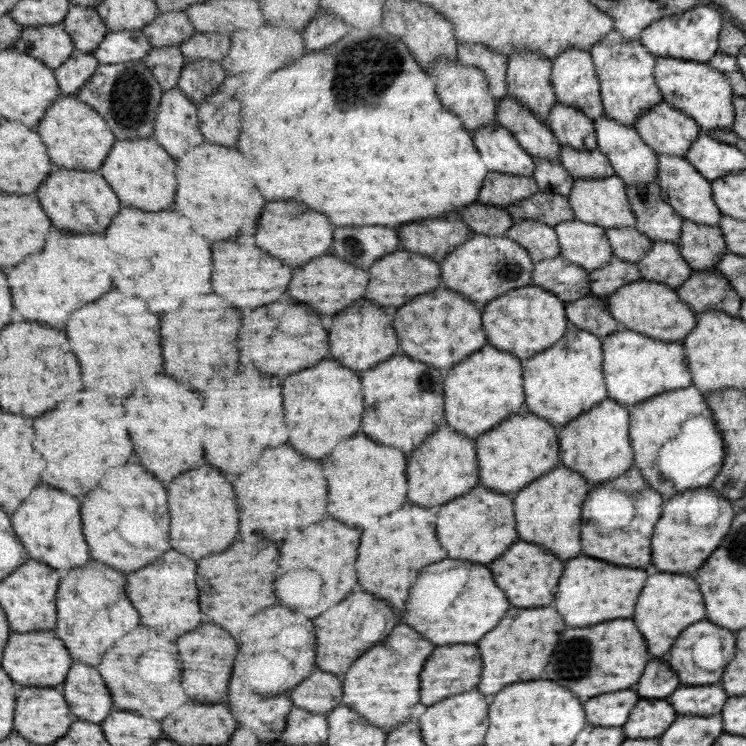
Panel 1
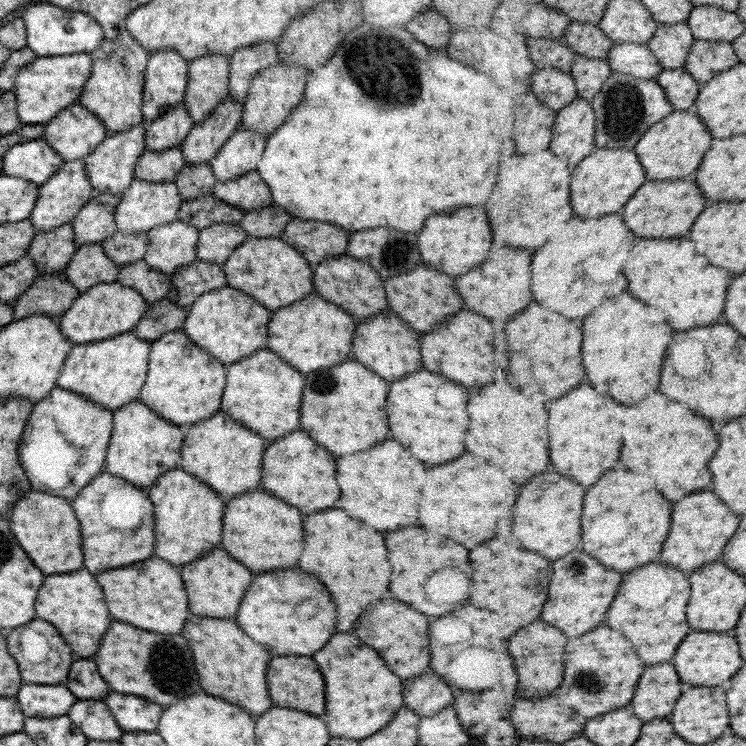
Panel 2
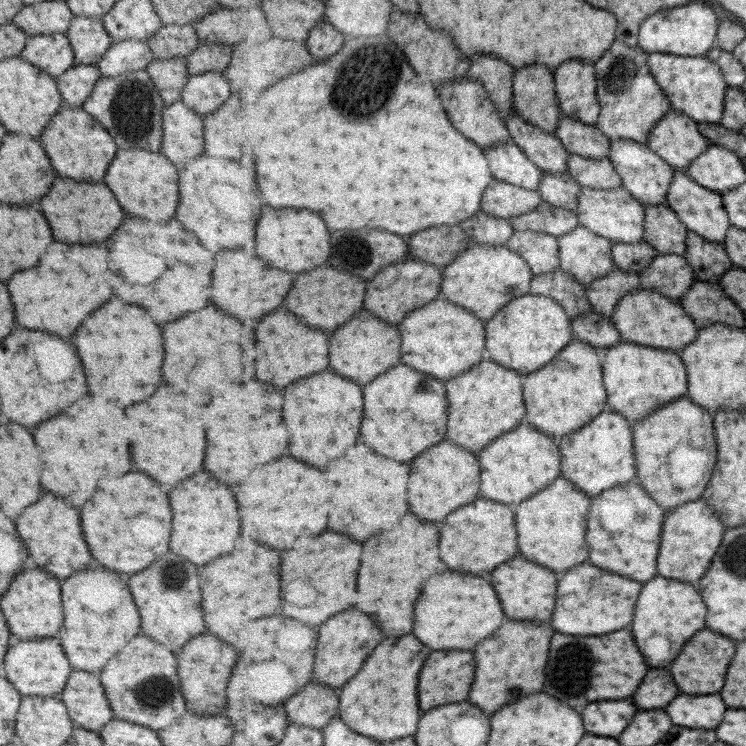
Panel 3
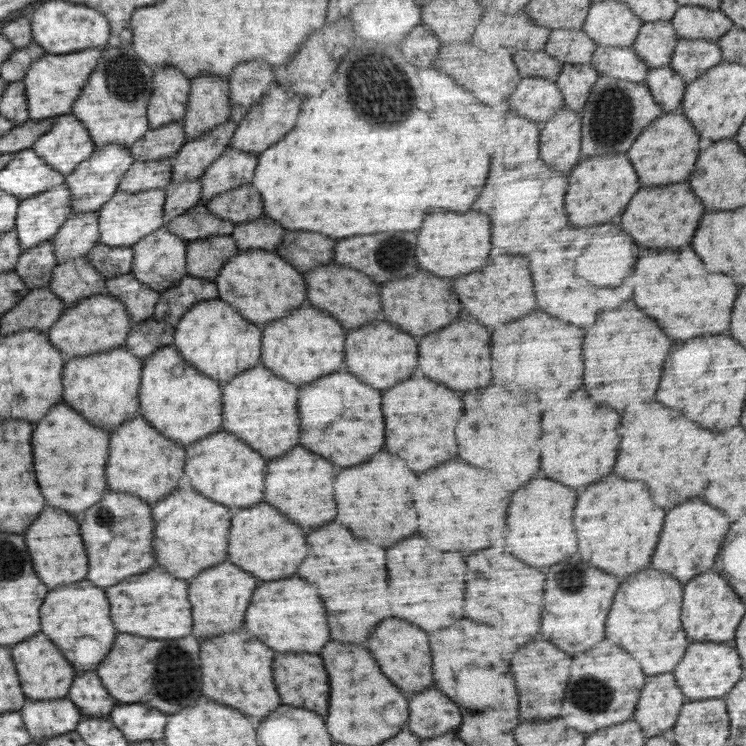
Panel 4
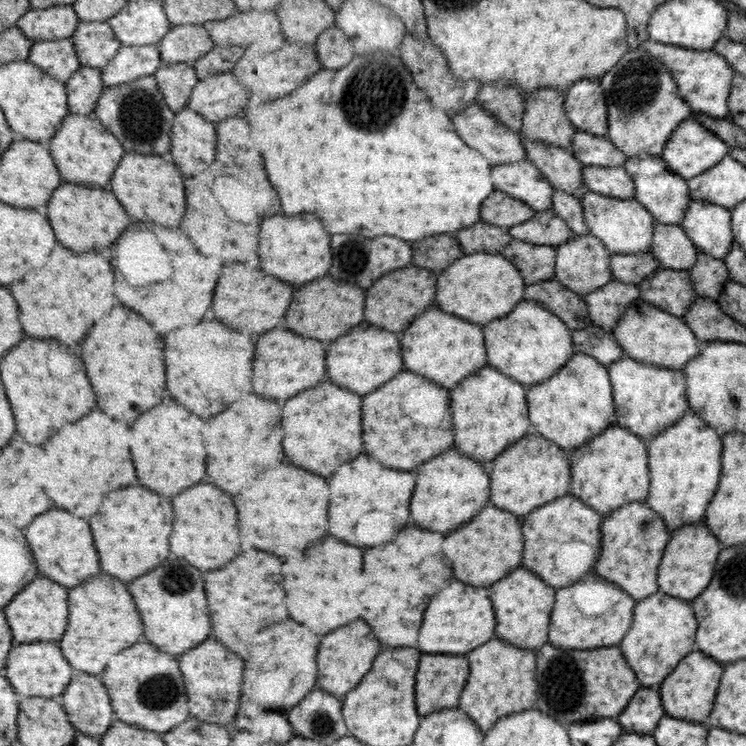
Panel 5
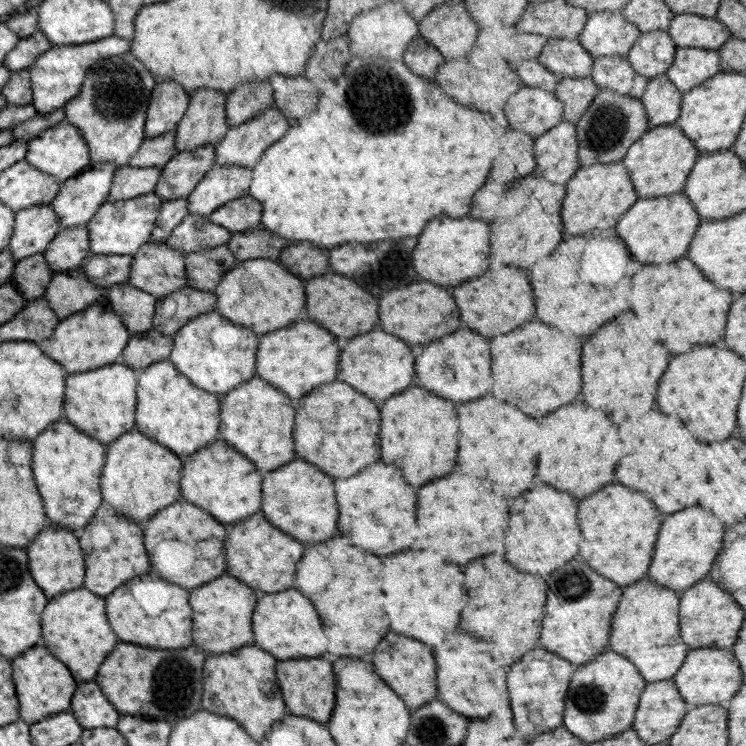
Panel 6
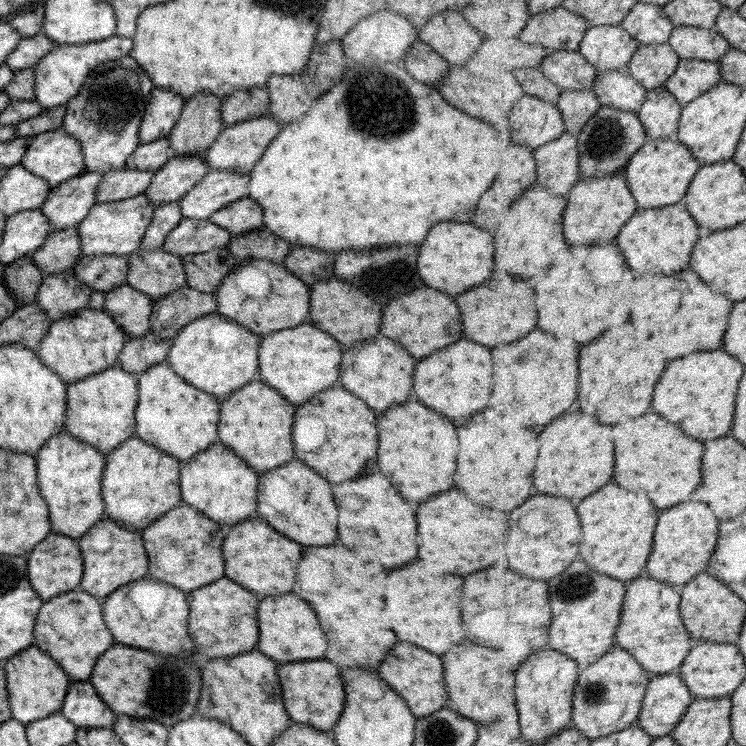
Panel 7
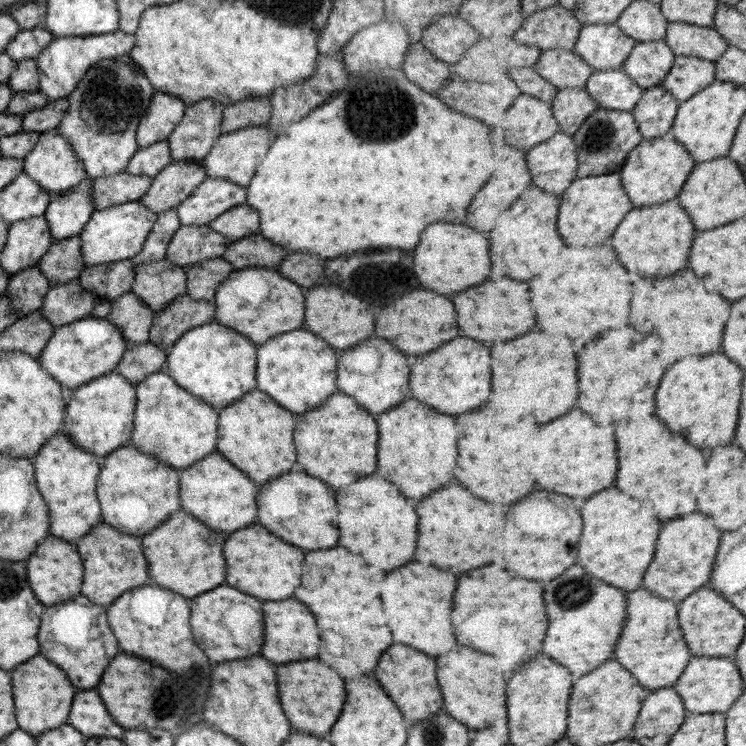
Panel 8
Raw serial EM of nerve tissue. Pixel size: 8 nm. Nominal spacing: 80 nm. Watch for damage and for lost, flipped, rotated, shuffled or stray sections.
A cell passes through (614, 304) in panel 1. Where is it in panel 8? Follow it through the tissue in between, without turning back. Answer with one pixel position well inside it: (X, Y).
(80, 352)

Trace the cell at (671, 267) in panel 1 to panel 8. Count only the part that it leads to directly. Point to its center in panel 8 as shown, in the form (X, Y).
(65, 304)

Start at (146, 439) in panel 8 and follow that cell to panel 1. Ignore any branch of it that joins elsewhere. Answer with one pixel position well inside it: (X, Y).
(562, 384)

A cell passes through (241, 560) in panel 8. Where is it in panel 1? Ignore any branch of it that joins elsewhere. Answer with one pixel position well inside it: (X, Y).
(480, 527)

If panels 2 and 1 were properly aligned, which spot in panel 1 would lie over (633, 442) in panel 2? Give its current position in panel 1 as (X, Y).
(118, 441)

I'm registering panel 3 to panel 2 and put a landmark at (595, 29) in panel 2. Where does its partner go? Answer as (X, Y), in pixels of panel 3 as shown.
(162, 24)

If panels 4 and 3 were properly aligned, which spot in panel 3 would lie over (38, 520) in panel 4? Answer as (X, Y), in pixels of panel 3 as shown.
(707, 520)

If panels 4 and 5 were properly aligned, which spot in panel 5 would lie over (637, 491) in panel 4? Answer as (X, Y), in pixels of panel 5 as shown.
(114, 496)

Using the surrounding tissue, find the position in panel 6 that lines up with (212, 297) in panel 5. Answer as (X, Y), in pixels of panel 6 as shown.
(535, 295)

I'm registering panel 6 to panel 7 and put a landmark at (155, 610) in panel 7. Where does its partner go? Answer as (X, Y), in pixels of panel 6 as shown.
(158, 612)

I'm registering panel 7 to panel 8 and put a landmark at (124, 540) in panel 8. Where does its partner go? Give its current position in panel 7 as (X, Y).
(125, 541)

